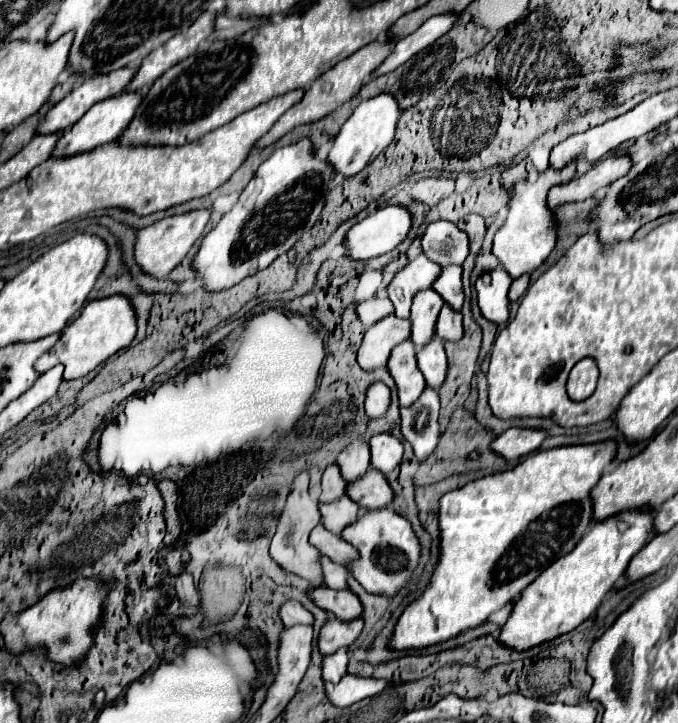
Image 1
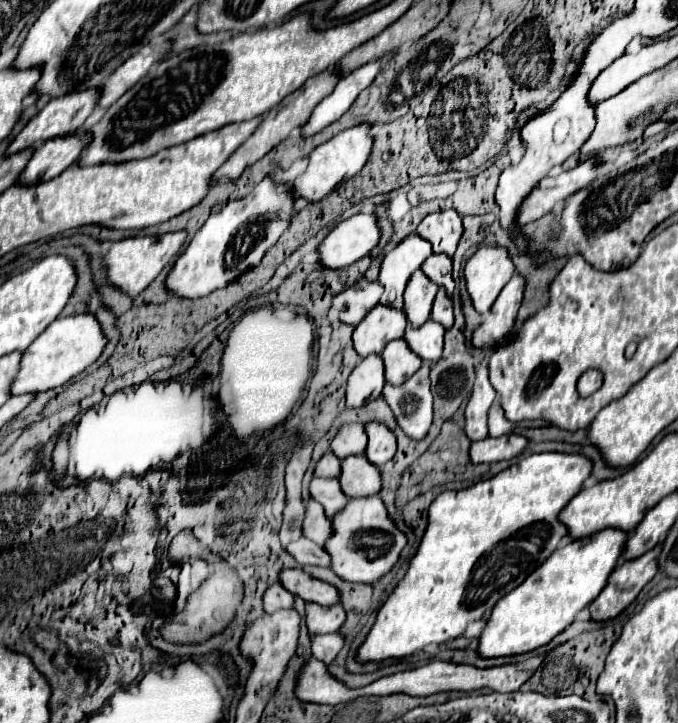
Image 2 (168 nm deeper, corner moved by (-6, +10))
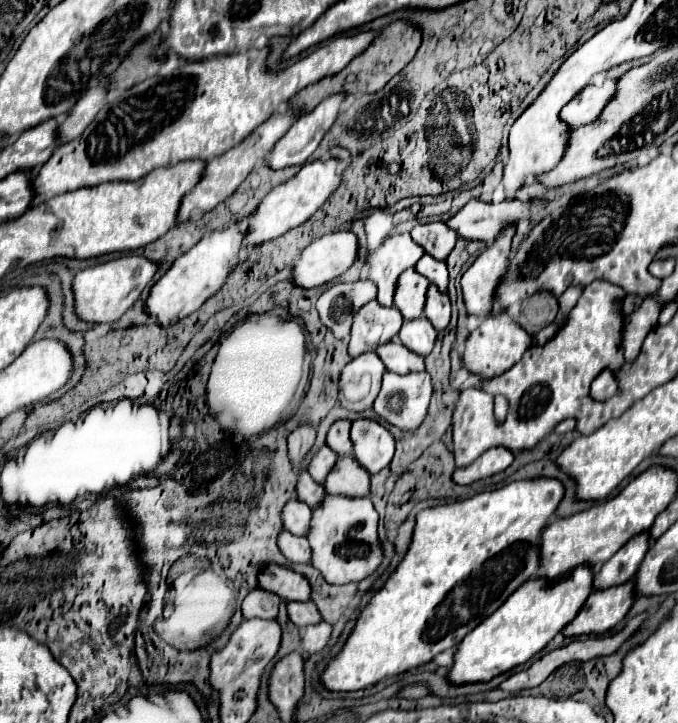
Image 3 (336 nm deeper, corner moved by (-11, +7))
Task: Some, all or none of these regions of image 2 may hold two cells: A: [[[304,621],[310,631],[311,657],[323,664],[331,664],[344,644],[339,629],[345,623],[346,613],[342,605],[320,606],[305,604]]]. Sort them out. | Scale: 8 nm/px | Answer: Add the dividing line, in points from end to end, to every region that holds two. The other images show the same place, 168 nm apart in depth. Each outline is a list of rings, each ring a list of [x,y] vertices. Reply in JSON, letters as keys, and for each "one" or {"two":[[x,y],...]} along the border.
{"A":{"two":[[338,632],[324,633],[310,633]]}}

